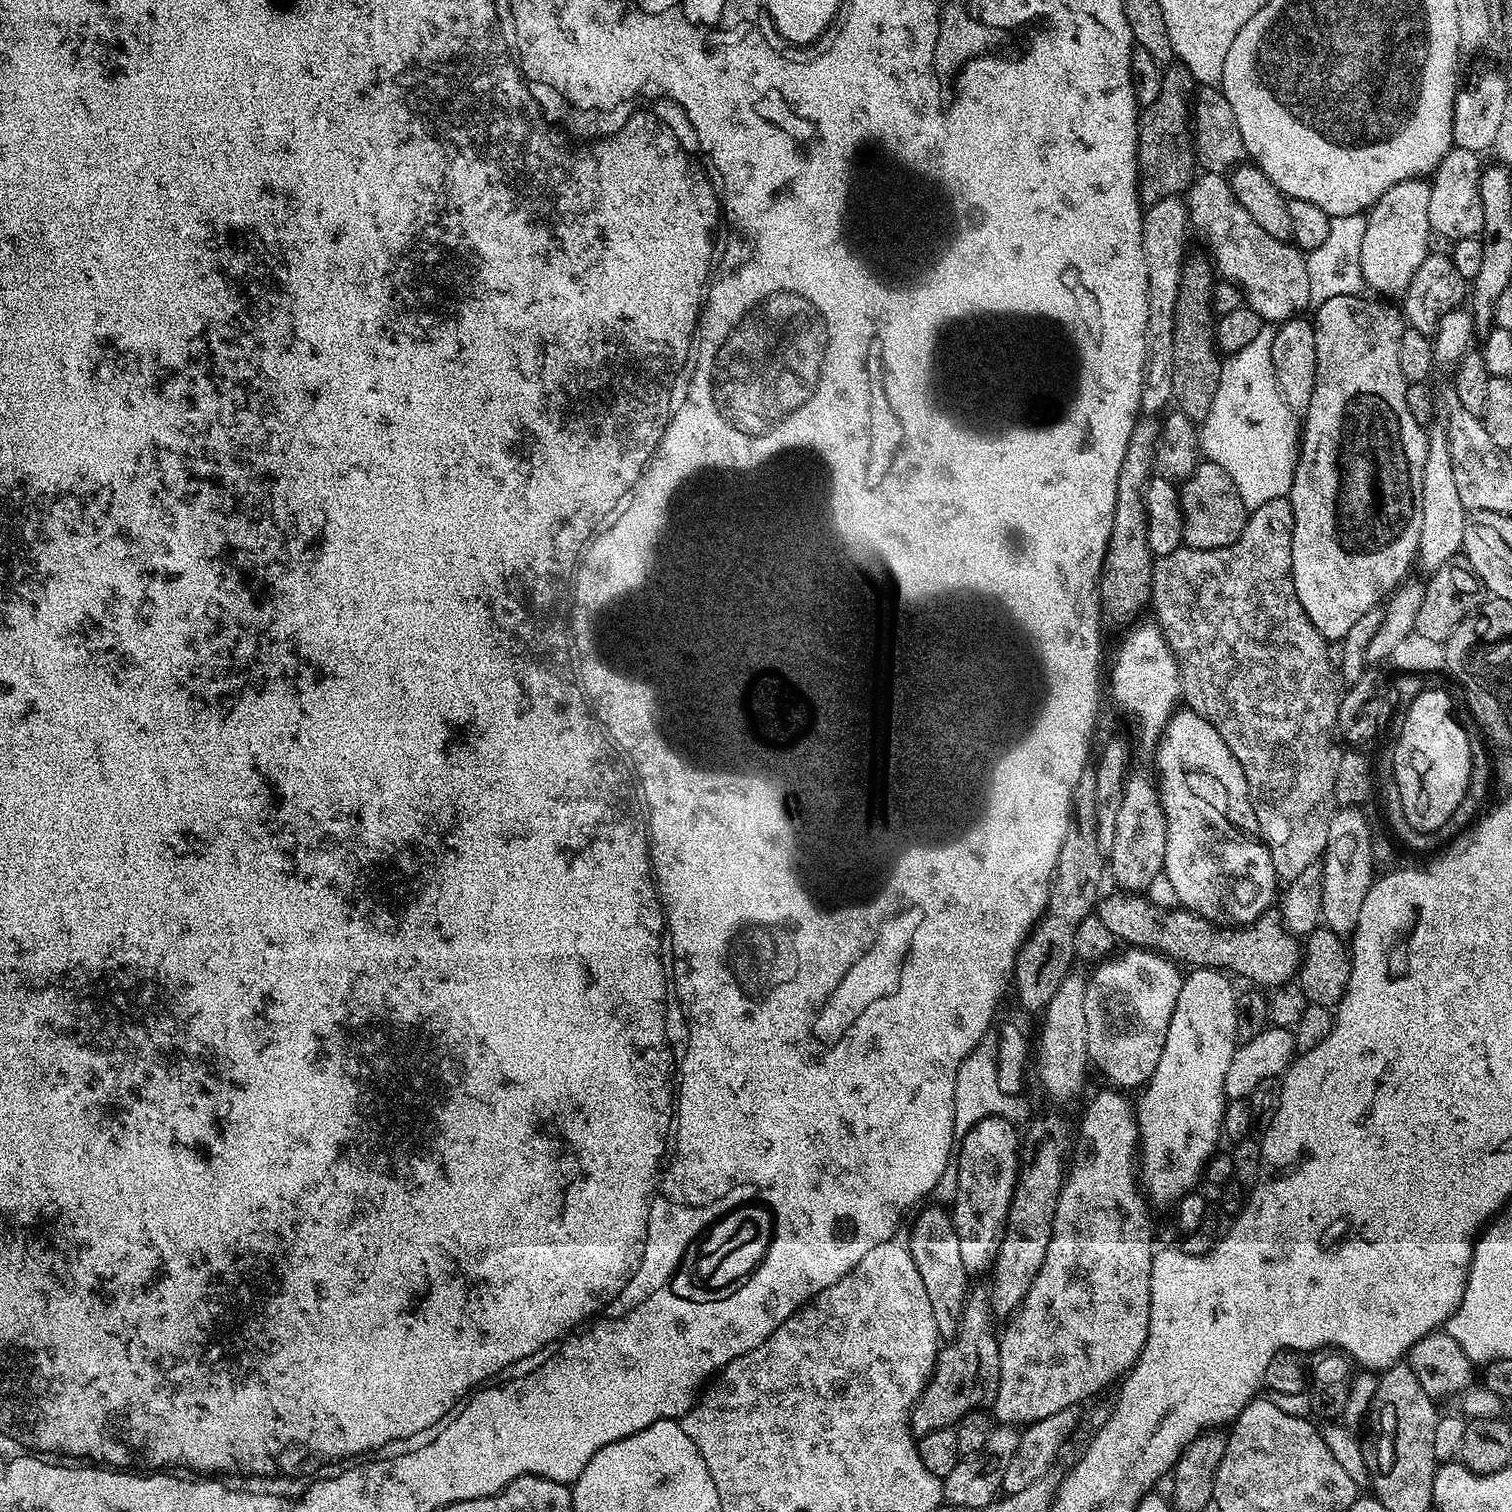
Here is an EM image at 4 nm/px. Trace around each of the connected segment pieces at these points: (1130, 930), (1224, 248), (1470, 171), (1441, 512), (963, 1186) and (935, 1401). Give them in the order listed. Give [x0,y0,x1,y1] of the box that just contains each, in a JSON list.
[[1094,891,1302,989],[1186,171,1312,322],[1430,146,1482,242],[1417,422,1468,572],[950,1115,1022,1274],[910,1287,1000,1438]]

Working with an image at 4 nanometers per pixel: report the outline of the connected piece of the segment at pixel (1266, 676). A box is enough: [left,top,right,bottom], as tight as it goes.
[1150,496,1342,882]

